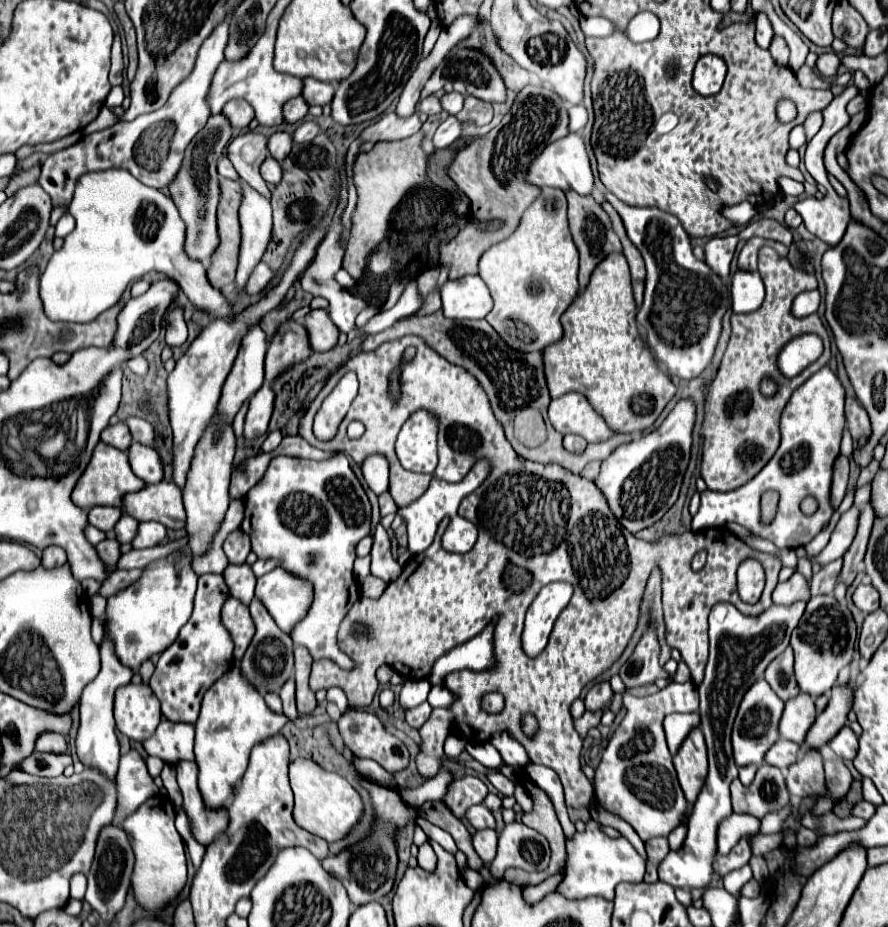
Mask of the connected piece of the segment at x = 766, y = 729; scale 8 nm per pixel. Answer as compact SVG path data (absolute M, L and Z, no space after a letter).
M759 679L753 683L753 687L745 693L737 719L733 725L733 747L735 747L735 763L739 767L743 765L761 765L767 749L779 739L779 719L783 713L783 701L775 695L775 691L769 687L765 679Z

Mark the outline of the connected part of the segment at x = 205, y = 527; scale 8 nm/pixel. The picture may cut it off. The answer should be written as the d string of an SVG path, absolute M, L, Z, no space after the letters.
M215 421L209 423L207 431L203 433L199 445L197 445L197 453L187 477L187 485L183 489L183 503L185 503L185 511L187 511L187 521L185 521L185 531L189 537L189 549L193 553L193 557L201 557L209 551L209 543L213 543L213 537L217 535L217 529L221 527L221 521L225 519L225 511L229 509L229 479L231 479L231 471L233 471L233 455L235 455L235 435L233 435L233 427L225 427L221 441L213 441L213 431L217 427Z

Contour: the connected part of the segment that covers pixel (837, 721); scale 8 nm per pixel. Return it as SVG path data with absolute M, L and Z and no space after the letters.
M849 683L847 685L835 685L825 711L817 717L817 721L809 729L809 733L805 737L805 745L811 749L819 749L825 745L825 741L835 737L837 731L845 725L847 713L851 711L851 705L853 705L851 685Z

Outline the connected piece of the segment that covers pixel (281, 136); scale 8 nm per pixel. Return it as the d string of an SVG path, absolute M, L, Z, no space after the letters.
M279 131L279 133L273 133L269 139L267 139L267 149L271 153L271 157L275 157L277 161L285 159L291 151L291 135L285 133L285 131Z

